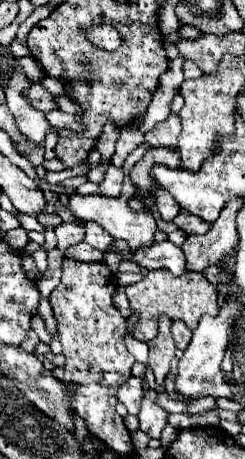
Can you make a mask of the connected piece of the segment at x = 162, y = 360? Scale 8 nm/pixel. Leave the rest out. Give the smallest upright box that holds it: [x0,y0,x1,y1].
[149,314,175,386]

